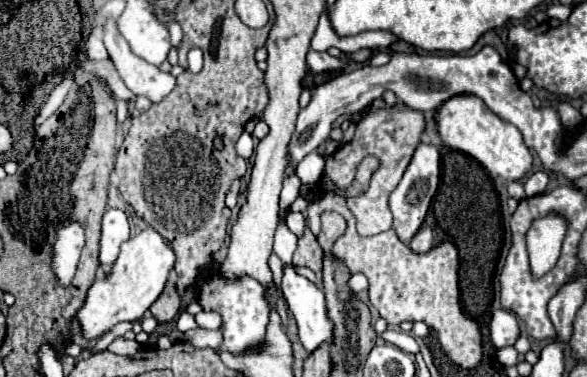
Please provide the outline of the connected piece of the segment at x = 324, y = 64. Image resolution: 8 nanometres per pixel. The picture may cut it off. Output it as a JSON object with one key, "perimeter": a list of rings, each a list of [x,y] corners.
{"perimeter":[[[309,51],[307,53],[307,67],[313,73],[323,73],[323,71],[335,71],[335,69],[343,69],[345,63],[341,59],[331,57],[329,53],[319,53],[319,51]]]}

